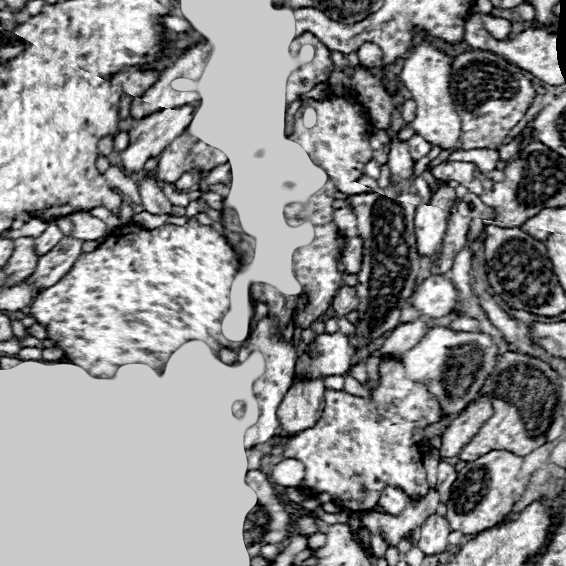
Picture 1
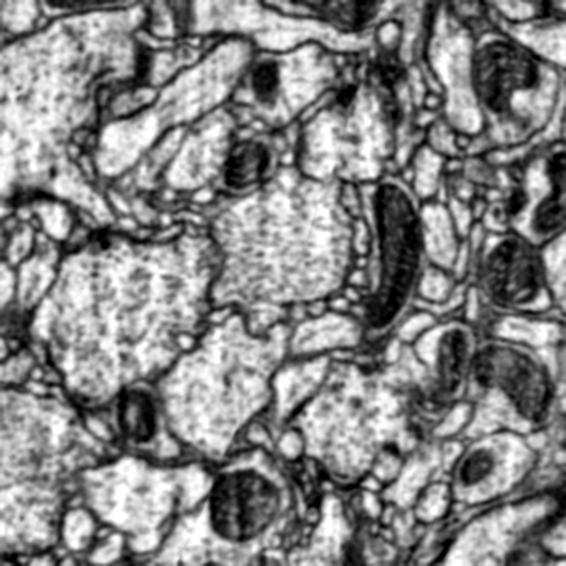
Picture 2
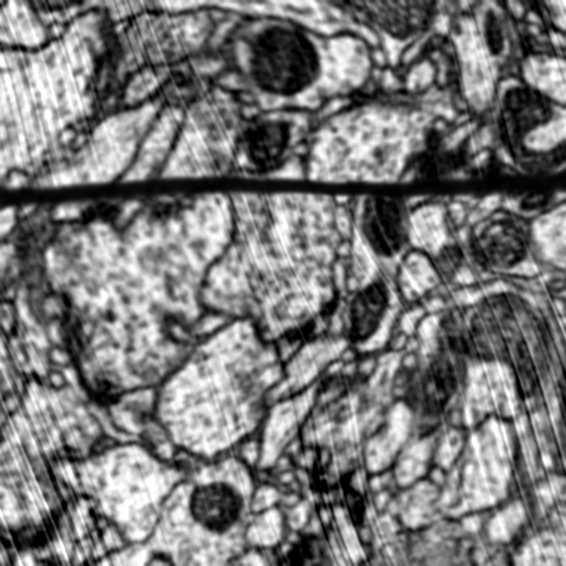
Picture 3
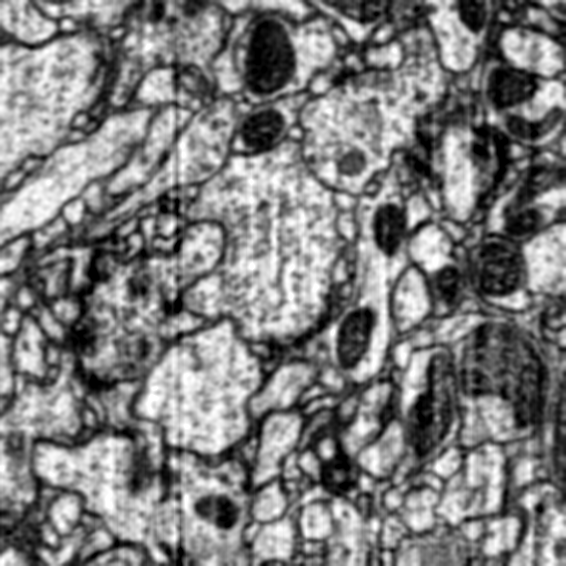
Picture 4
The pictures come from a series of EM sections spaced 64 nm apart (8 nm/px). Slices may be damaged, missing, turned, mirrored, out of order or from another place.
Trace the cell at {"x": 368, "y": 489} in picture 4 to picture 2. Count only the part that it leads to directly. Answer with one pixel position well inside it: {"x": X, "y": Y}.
{"x": 372, "y": 484}

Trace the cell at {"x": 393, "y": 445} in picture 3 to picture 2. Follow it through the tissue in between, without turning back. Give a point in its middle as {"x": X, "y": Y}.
{"x": 387, "y": 464}

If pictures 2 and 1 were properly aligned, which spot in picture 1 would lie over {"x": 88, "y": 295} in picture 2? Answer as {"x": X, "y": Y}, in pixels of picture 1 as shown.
{"x": 105, "y": 286}

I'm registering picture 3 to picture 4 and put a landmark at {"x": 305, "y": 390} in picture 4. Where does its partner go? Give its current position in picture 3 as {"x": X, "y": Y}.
{"x": 316, "y": 378}

